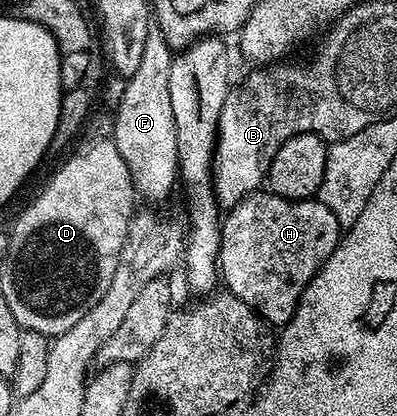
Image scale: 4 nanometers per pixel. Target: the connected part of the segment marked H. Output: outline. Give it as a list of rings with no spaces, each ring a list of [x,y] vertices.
[[[256,190],[244,195],[222,217],[217,257],[222,283],[226,291],[241,298],[241,302],[245,302],[254,312],[259,313],[268,325],[285,325],[295,313],[307,284],[315,277],[317,269],[323,265],[323,261],[339,244],[340,239],[340,222],[333,210],[329,210],[329,206],[325,206],[322,200],[290,200],[288,196],[279,196],[270,190]]]

